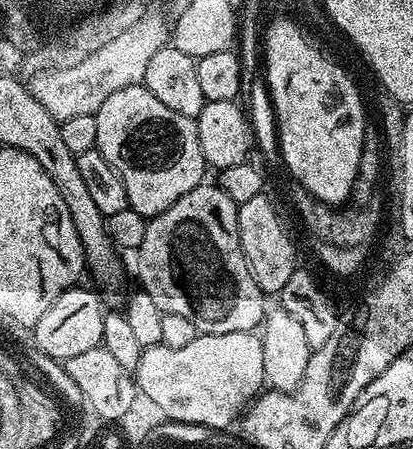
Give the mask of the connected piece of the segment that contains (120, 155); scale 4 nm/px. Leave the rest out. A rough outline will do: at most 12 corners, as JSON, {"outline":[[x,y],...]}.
{"outline":[[124,87],[96,148],[151,219],[205,180],[196,122]]}

